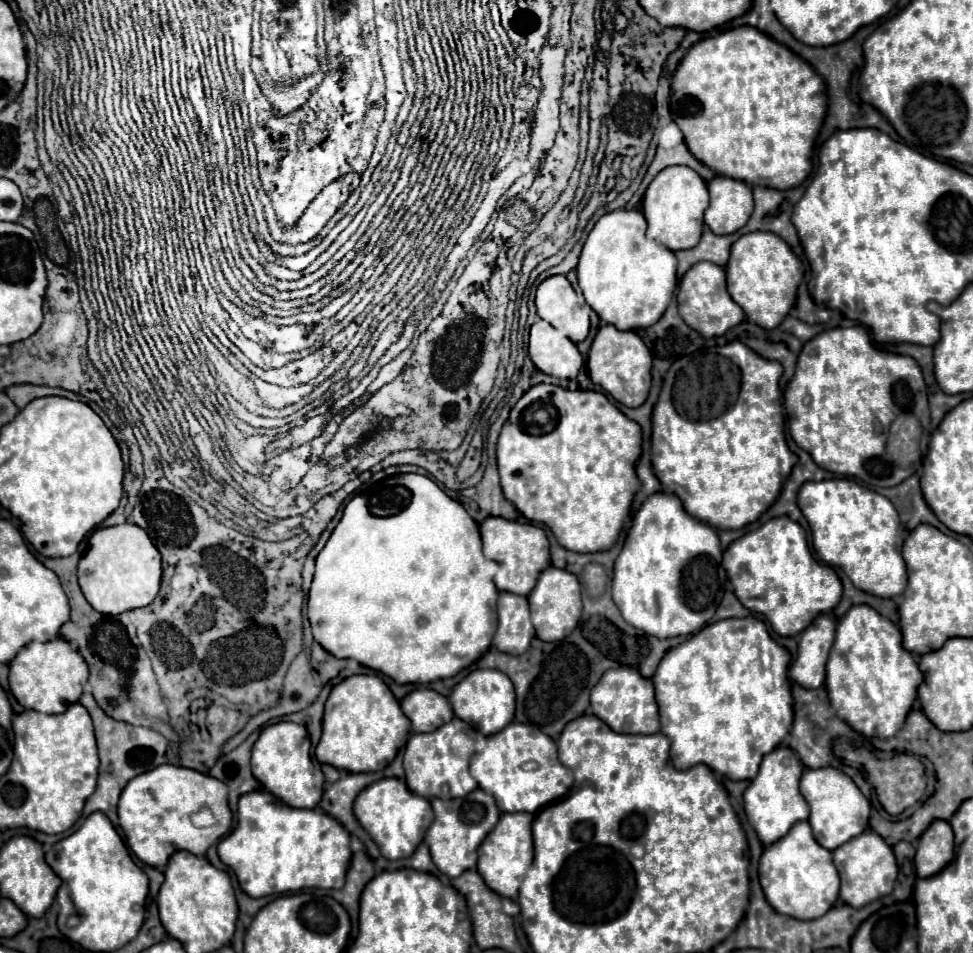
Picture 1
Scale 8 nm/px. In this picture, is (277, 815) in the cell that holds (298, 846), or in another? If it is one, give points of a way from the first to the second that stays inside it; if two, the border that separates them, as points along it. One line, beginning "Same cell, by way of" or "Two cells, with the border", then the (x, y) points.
Same cell, by way of (291, 831)

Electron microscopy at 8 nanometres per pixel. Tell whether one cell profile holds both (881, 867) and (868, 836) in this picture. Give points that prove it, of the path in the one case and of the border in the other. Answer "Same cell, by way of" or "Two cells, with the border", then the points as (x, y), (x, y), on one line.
Same cell, by way of (884, 851)

